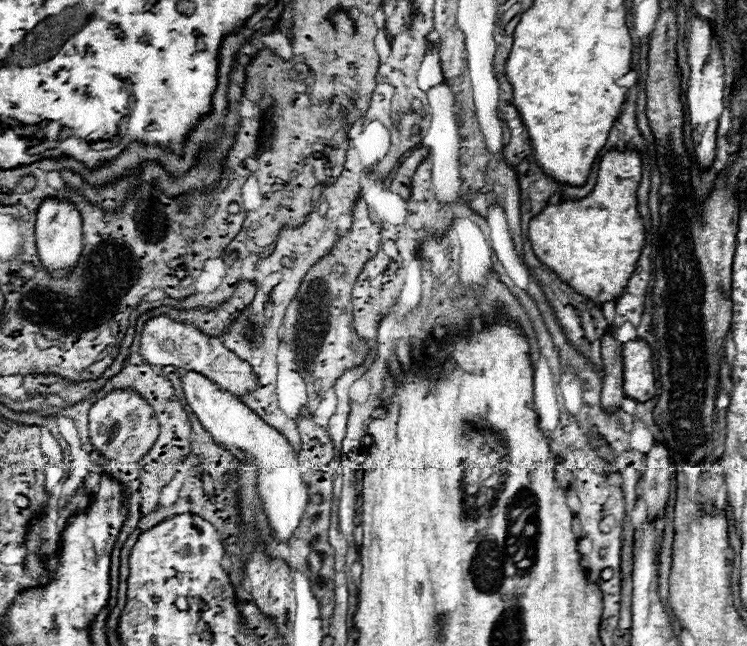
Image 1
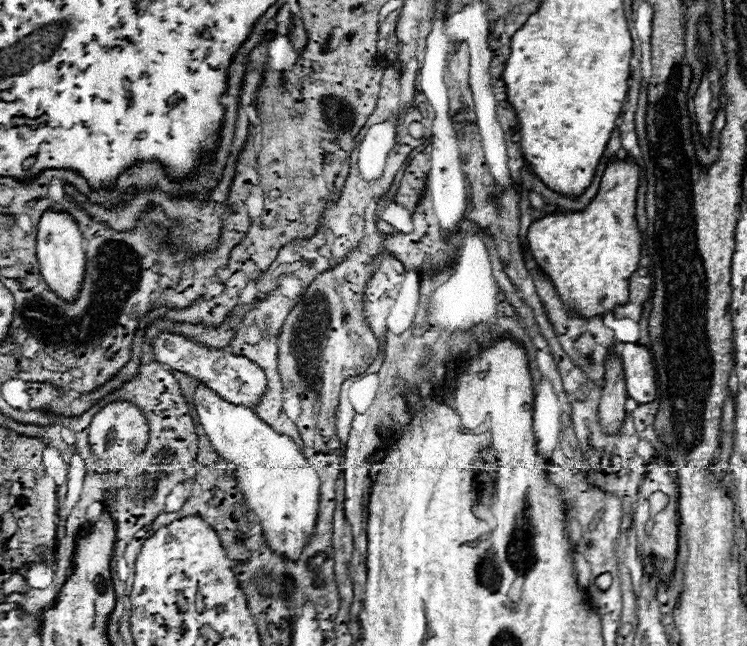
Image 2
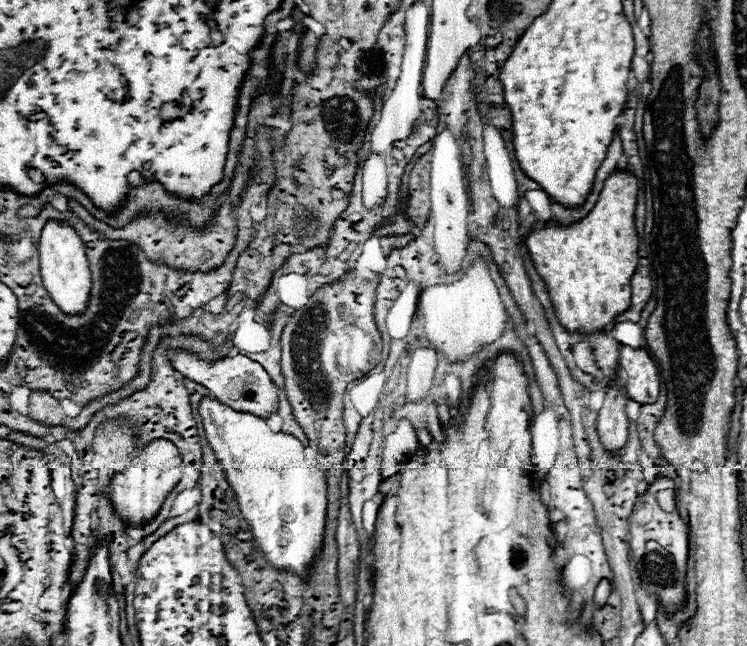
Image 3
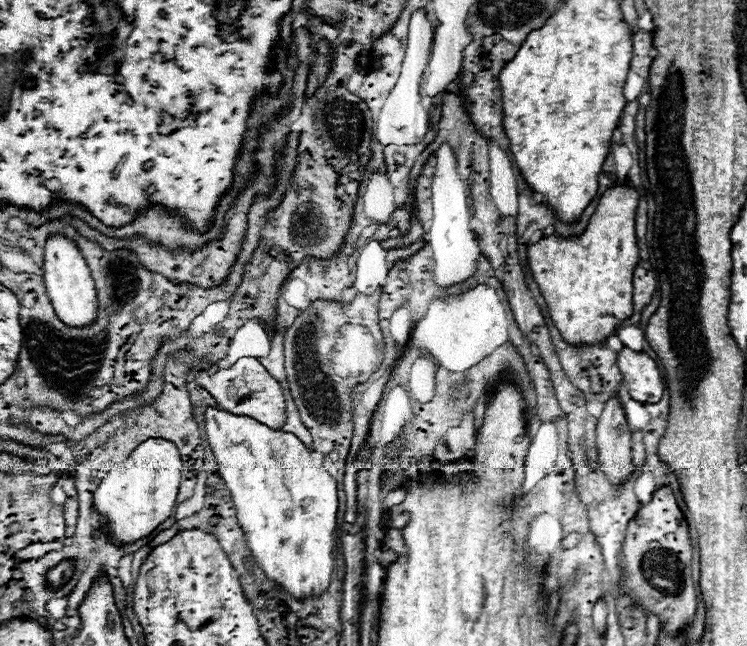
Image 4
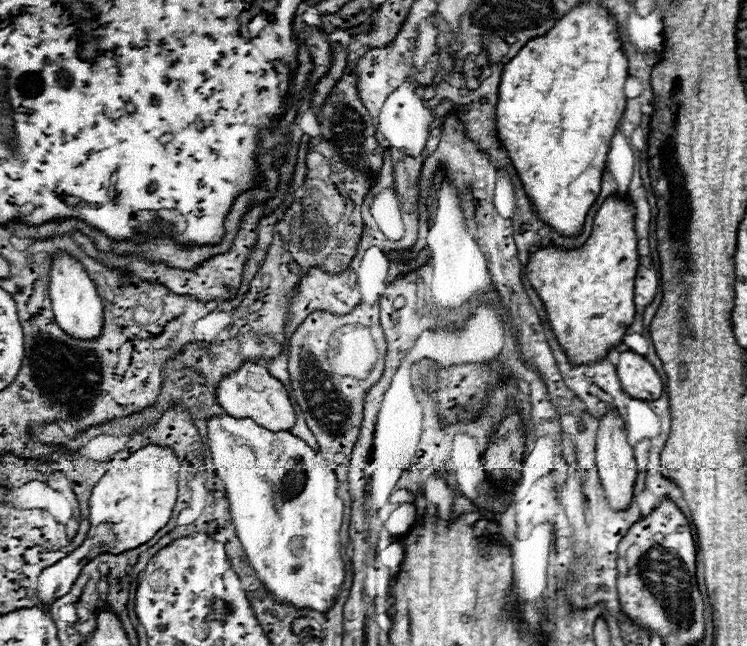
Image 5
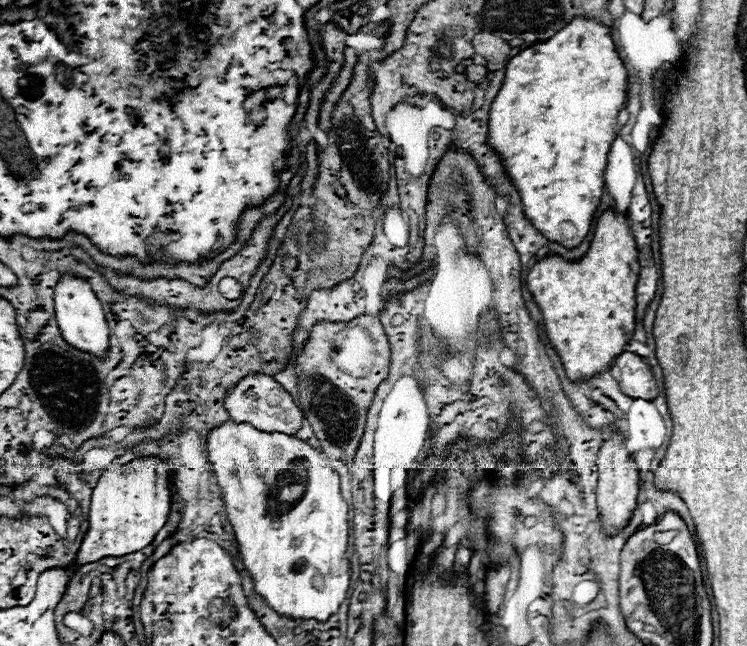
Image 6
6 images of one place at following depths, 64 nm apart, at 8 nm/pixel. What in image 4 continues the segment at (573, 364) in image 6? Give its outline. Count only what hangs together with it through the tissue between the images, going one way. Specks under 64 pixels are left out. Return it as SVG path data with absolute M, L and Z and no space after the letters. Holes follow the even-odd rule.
M626 180L612 184L600 198L596 212L592 214L584 234L562 238L558 234L540 238L528 246L528 262L534 280L546 298L550 318L560 330L562 338L570 344L590 344L596 340L606 340L612 332L620 328L620 322L628 318L634 310L632 306L632 276L638 266L638 242L634 234L634 216L638 206L638 190Z

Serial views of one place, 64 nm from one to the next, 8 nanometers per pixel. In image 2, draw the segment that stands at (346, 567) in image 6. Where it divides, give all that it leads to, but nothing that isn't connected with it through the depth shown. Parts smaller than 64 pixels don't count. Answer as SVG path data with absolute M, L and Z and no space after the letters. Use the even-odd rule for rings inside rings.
M196 382L198 386L192 404L212 446L226 462L236 468L240 490L244 492L248 506L256 512L270 548L296 560L316 522L320 484L316 470L308 468L308 462L292 438L278 434L250 408L236 406L220 398L204 382Z

